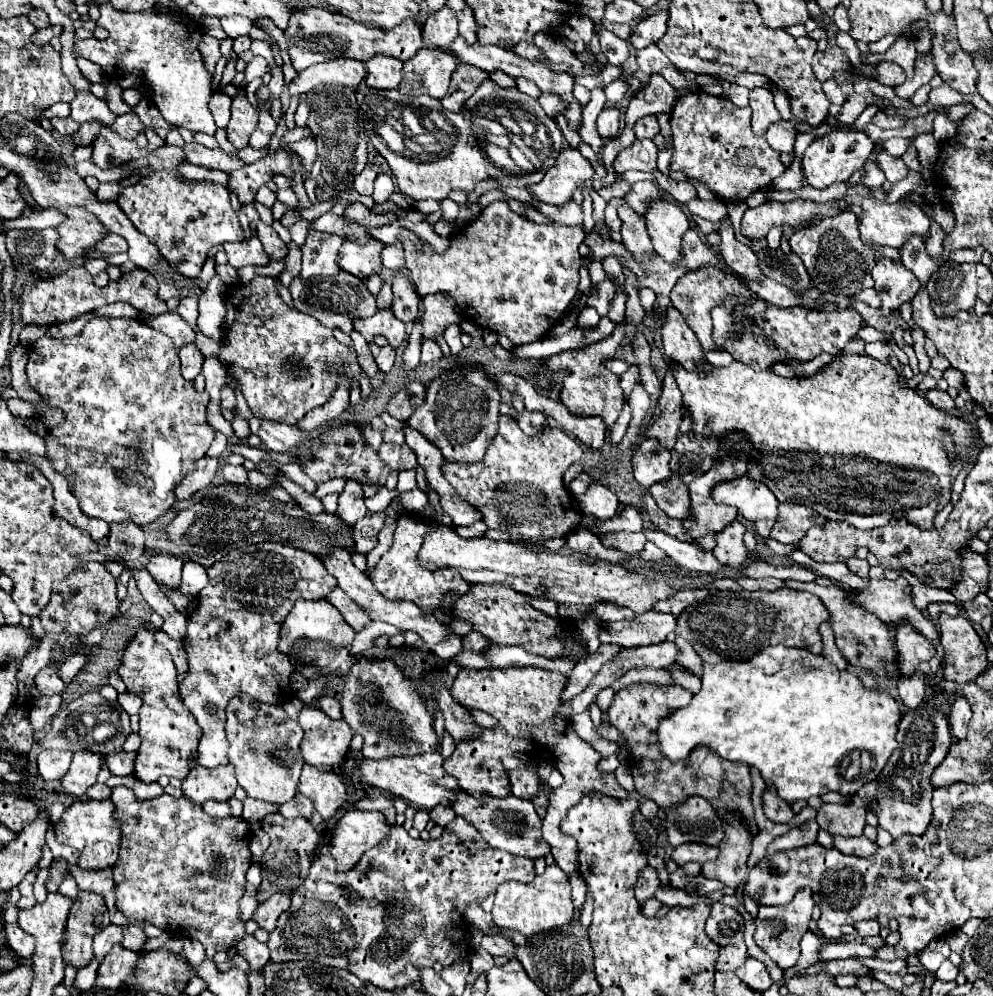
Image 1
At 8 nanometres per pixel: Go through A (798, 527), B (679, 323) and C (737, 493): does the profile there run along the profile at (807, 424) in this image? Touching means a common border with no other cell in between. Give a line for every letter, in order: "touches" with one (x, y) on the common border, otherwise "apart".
A: touches (807, 507)
B: touches (693, 368)
C: touches (765, 485)

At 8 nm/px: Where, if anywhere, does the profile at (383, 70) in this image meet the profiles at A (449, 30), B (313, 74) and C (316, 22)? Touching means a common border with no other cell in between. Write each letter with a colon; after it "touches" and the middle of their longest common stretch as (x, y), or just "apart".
A: apart
B: touches (365, 69)
C: touches (384, 55)

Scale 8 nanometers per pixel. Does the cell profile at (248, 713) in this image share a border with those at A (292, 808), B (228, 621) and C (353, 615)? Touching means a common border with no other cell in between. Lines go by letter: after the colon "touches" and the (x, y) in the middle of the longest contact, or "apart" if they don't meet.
A: touches (290, 799)
B: touches (226, 716)
C: apart

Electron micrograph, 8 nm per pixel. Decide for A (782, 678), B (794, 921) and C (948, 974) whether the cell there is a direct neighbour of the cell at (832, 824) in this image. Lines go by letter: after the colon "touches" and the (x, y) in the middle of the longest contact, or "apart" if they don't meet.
A: touches (863, 786)
B: apart
C: apart

